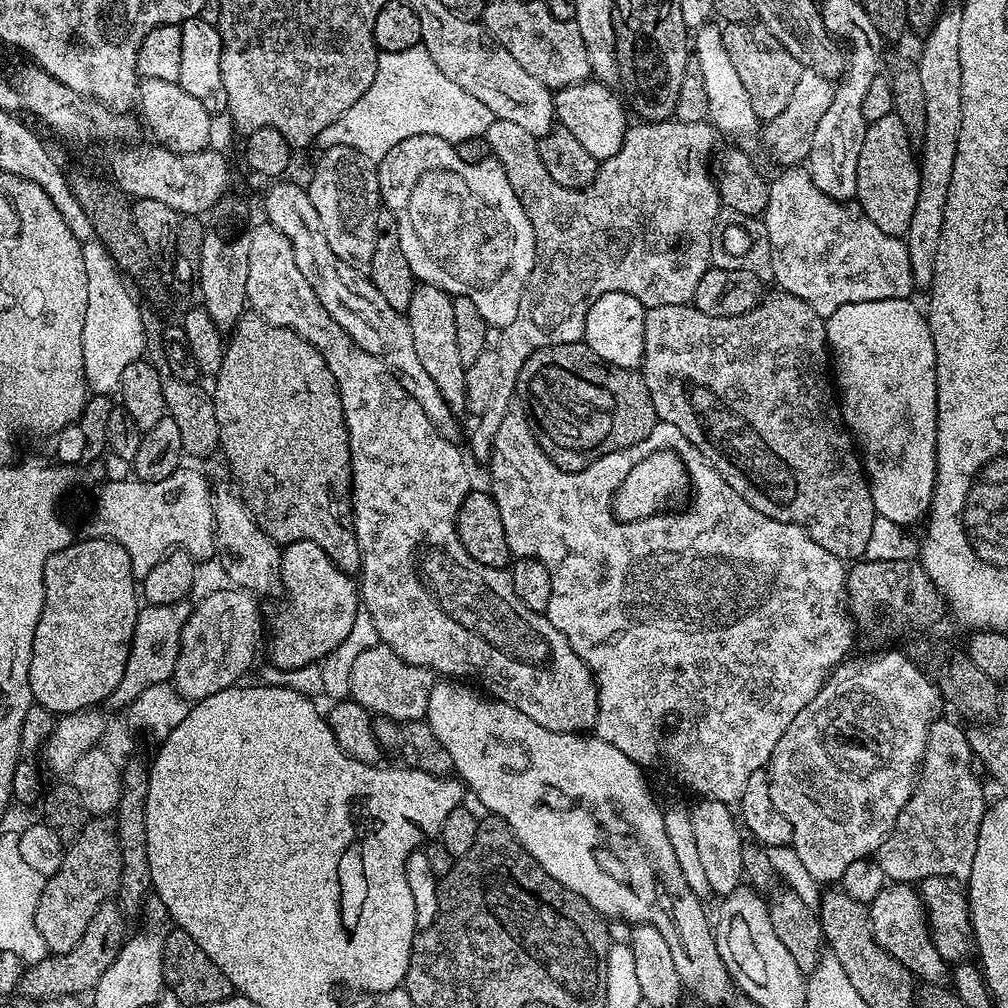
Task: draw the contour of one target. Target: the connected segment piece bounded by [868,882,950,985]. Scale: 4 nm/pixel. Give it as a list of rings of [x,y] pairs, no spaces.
[[[885,883],[882,894],[878,894],[878,898],[872,900],[868,917],[872,920],[874,938],[878,946],[882,946],[886,954],[898,958],[898,962],[902,962],[917,981],[924,984],[949,983],[949,961],[944,960],[934,946],[928,929],[928,916],[924,912],[924,901],[920,899],[919,891],[912,884]]]

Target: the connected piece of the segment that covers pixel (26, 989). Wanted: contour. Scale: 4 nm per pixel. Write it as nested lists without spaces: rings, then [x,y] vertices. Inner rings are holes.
[[[119,903],[101,904],[94,918],[90,918],[86,934],[78,938],[75,946],[59,954],[48,954],[44,959],[25,967],[18,985],[19,995],[29,1000],[46,1000],[54,996],[80,996],[85,994],[84,992],[91,993],[125,944],[124,923],[126,917],[121,912]]]

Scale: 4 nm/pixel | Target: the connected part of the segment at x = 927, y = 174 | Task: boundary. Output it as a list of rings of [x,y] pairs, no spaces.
[[[945,3],[940,13],[927,29],[924,45],[918,55],[918,67],[922,78],[922,90],[926,97],[926,138],[918,150],[920,185],[918,202],[914,202],[914,214],[910,226],[902,239],[908,245],[910,270],[917,289],[927,289],[934,278],[934,258],[938,258],[938,241],[942,239],[942,218],[946,214],[946,198],[950,190],[950,174],[954,174],[954,154],[958,150],[958,130],[962,122],[962,62],[958,62],[958,33],[962,30],[962,10],[960,4]]]

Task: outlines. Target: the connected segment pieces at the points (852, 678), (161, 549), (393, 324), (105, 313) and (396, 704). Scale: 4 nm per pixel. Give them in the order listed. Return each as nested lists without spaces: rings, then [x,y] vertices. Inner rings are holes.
[[[884,652],[881,656],[874,657],[873,660],[862,661],[861,664],[848,663],[841,663],[824,681],[819,694],[806,707],[798,710],[794,722],[790,722],[790,726],[786,726],[786,734],[782,734],[782,738],[778,738],[778,746],[774,746],[772,760],[766,769],[770,778],[770,798],[774,798],[774,806],[778,806],[779,812],[790,821],[792,827],[791,846],[802,858],[802,863],[811,877],[824,886],[840,881],[842,874],[846,874],[846,866],[851,866],[859,860],[869,859],[884,845],[884,840],[892,833],[898,822],[898,814],[902,814],[906,802],[912,797],[912,789],[917,787],[918,773],[920,764],[924,760],[930,726],[942,716],[940,689],[936,687],[925,669],[924,673],[914,661],[907,660],[902,653]]]
[[[177,470],[162,482],[142,482],[135,478],[112,480],[104,484],[97,513],[94,514],[92,532],[96,538],[107,538],[118,542],[126,554],[130,554],[132,575],[142,578],[162,557],[173,550],[189,552],[193,560],[213,559],[216,556],[216,525],[212,522],[214,492],[208,489],[208,480],[200,472]]]
[[[285,180],[275,181],[269,186],[271,187],[264,196],[265,219],[290,241],[291,249],[294,250],[294,262],[314,290],[322,308],[360,349],[378,357],[395,374],[399,385],[418,402],[418,406],[422,406],[422,410],[426,410],[426,418],[430,418],[430,422],[447,440],[459,441],[461,438],[460,428],[456,425],[457,413],[450,410],[441,390],[423,369],[422,362],[415,353],[414,338],[411,337],[407,317],[394,309],[394,306],[388,305],[367,273],[343,262],[334,254],[322,226],[319,225],[318,212],[310,201],[307,189]]]
[[[85,243],[83,249],[86,262],[86,314],[82,326],[84,382],[93,393],[112,394],[117,391],[125,367],[145,355],[142,308],[128,293],[125,277],[99,243]]]
[[[379,643],[370,650],[362,650],[358,658],[354,658],[348,690],[351,699],[357,700],[363,708],[376,716],[387,716],[390,720],[423,720],[428,714],[430,690],[436,685],[438,676],[431,668],[415,668],[406,663],[394,650]]]

